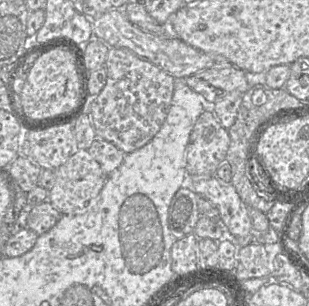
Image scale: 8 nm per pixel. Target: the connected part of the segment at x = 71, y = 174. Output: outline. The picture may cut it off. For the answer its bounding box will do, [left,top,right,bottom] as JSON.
[48,149,107,214]

